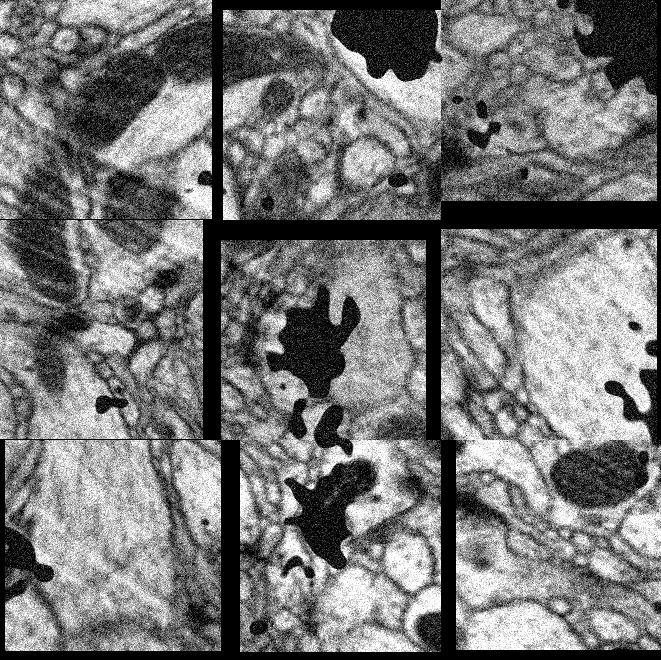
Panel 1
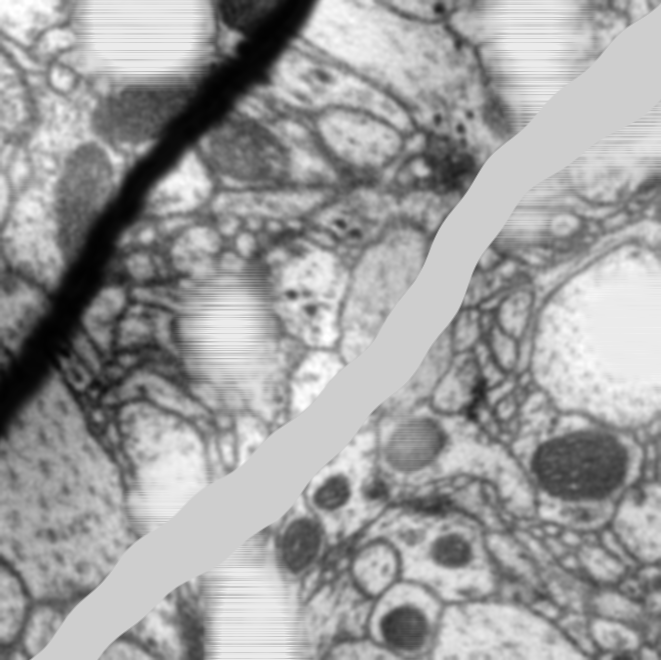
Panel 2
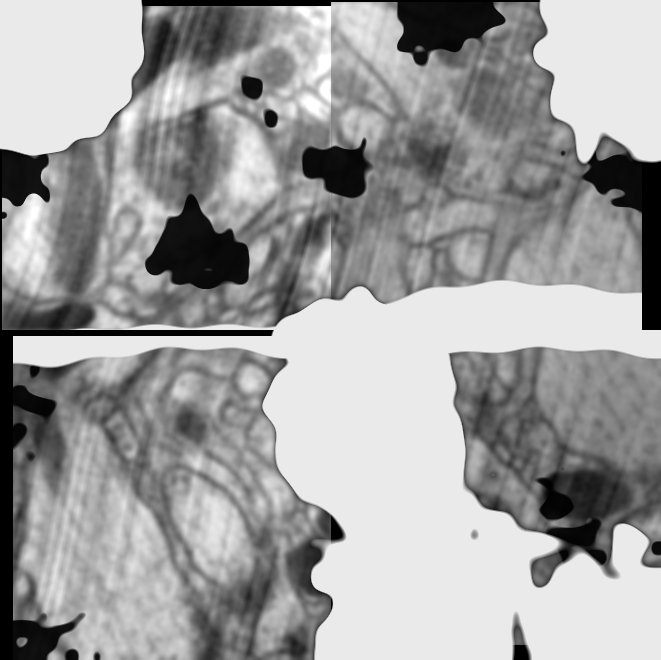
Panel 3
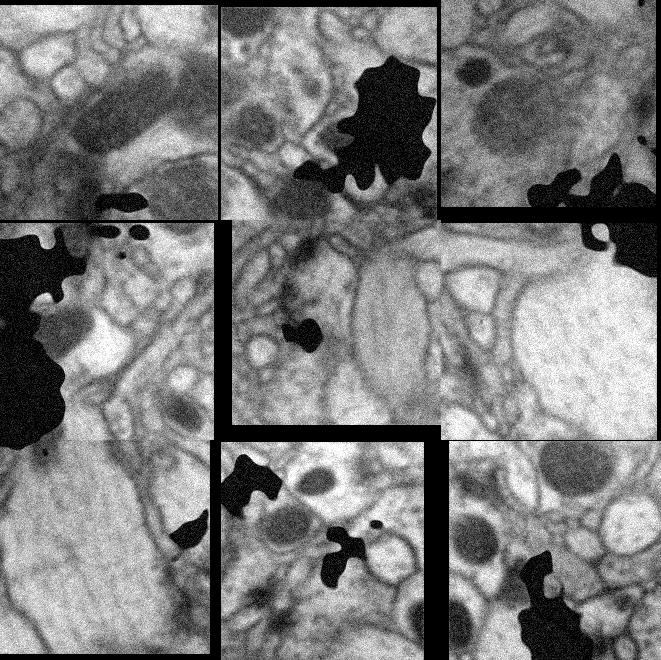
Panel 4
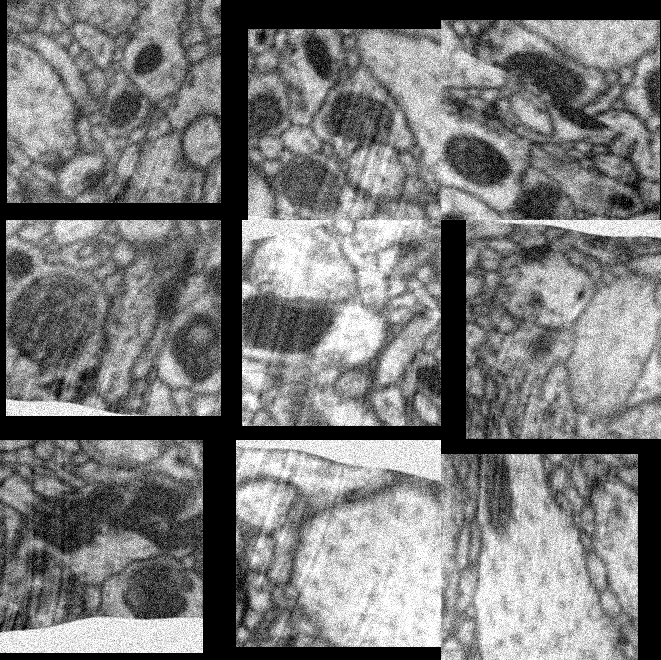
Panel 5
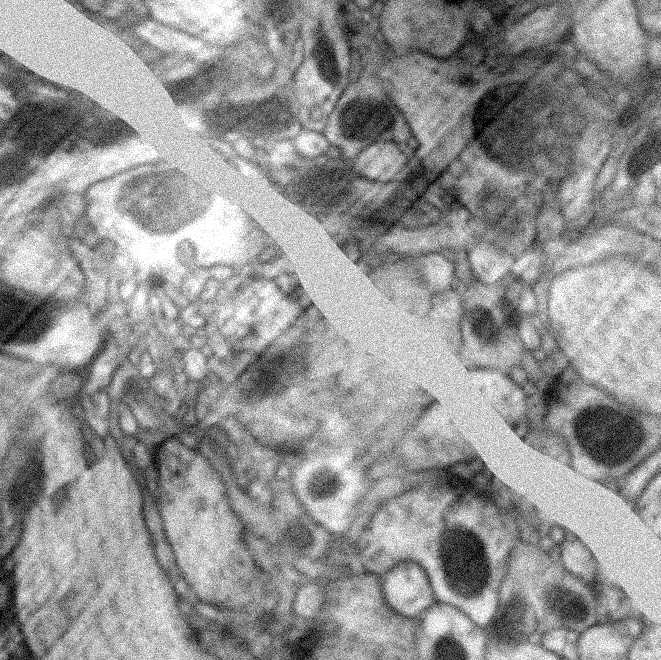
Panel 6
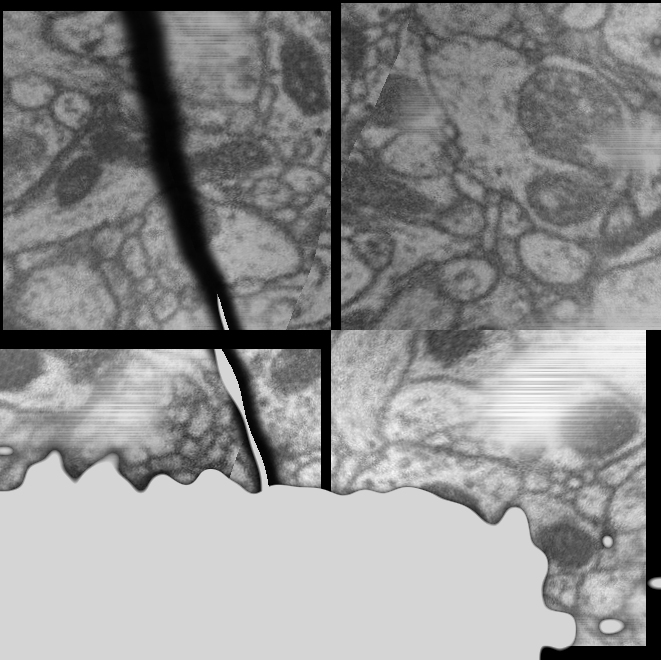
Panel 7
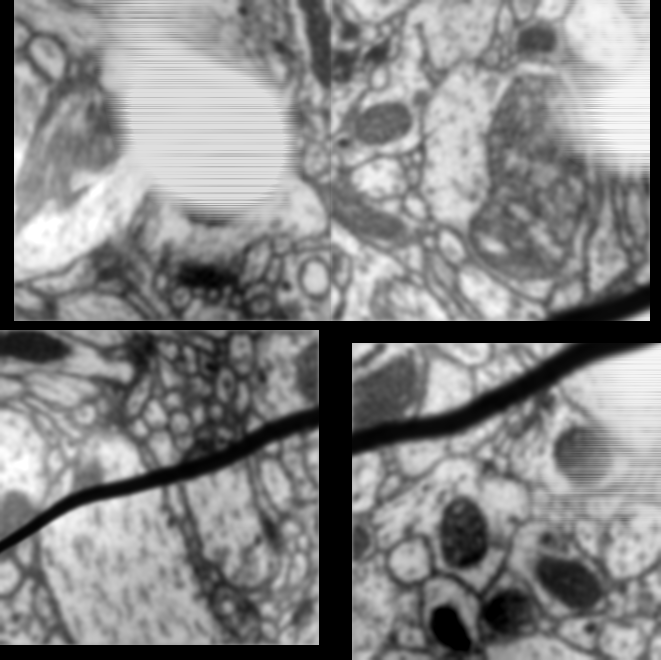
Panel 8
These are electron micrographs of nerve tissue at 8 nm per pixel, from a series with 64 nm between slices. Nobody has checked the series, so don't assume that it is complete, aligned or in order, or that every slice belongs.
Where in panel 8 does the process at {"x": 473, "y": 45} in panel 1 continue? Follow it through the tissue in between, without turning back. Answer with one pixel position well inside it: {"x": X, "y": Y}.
{"x": 554, "y": 6}

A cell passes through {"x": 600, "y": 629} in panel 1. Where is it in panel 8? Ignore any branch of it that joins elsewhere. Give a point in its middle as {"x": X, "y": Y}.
{"x": 627, "y": 641}

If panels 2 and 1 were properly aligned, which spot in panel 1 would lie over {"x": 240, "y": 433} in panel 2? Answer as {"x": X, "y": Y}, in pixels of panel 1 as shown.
{"x": 280, "y": 474}

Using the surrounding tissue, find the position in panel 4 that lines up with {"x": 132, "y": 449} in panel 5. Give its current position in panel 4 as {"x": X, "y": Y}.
{"x": 183, "y": 34}

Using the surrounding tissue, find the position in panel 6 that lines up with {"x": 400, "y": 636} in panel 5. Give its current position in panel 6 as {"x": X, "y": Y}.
{"x": 628, "y": 365}

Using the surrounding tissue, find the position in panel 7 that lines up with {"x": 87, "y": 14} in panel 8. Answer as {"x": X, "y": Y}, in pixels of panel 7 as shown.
{"x": 111, "y": 69}

